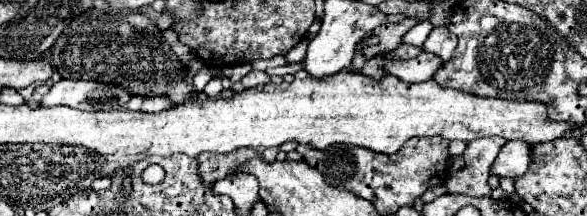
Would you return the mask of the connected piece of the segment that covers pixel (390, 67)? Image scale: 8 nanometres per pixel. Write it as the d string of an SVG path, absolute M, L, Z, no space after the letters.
M389 52L385 54L385 72L407 80L407 82L425 82L431 80L435 70L441 68L443 62L441 58L435 58L429 52L421 52L419 56L411 58L411 60L395 60Z

